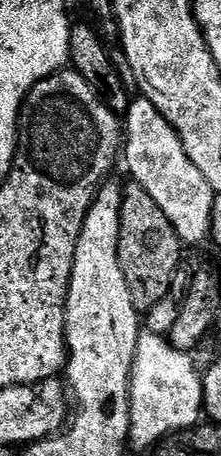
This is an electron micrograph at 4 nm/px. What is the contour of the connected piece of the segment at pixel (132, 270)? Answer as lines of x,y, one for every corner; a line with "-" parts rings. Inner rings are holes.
130,184
123,189
120,204
120,240
118,255
120,268
128,280
128,292
132,292
132,304
140,312
152,308
168,292
176,272
183,265
184,243
169,222
160,205
144,188

